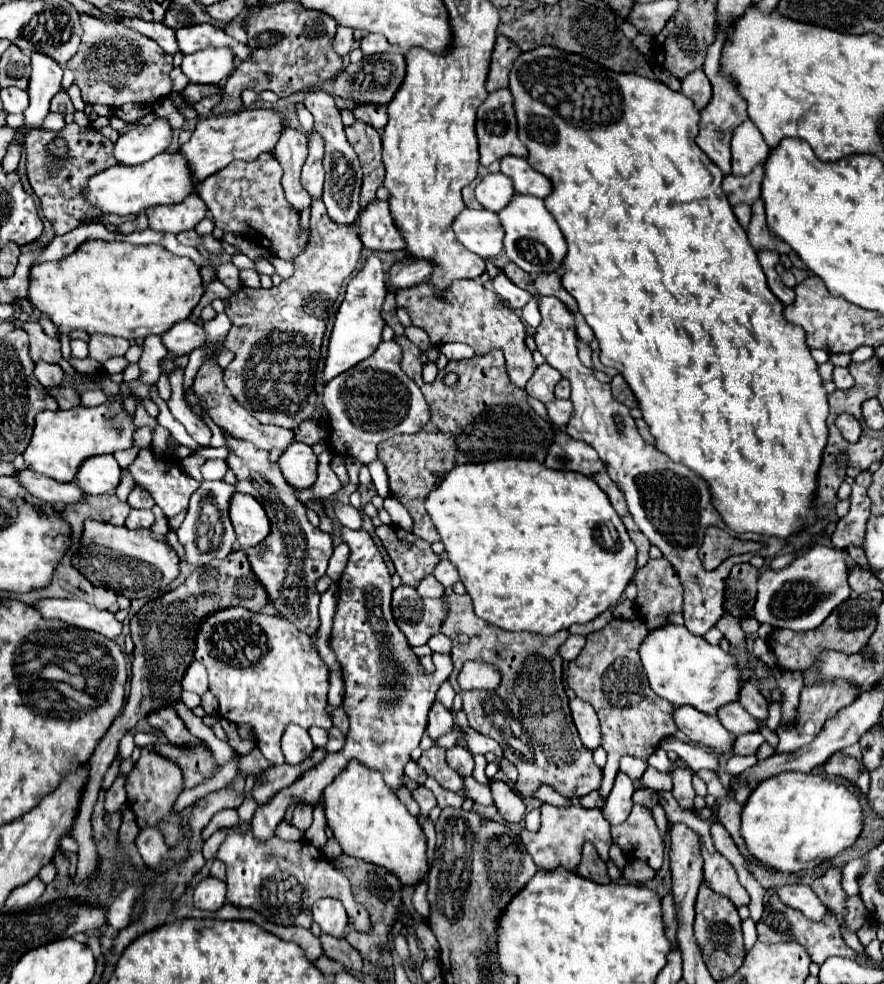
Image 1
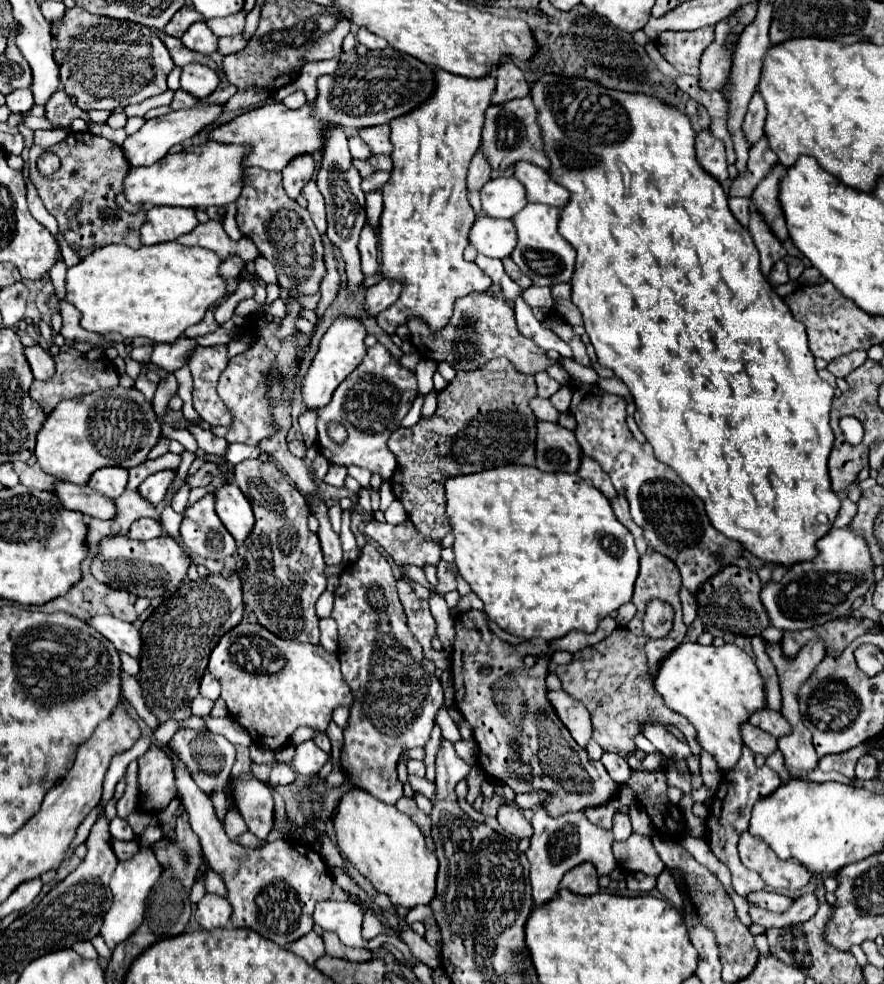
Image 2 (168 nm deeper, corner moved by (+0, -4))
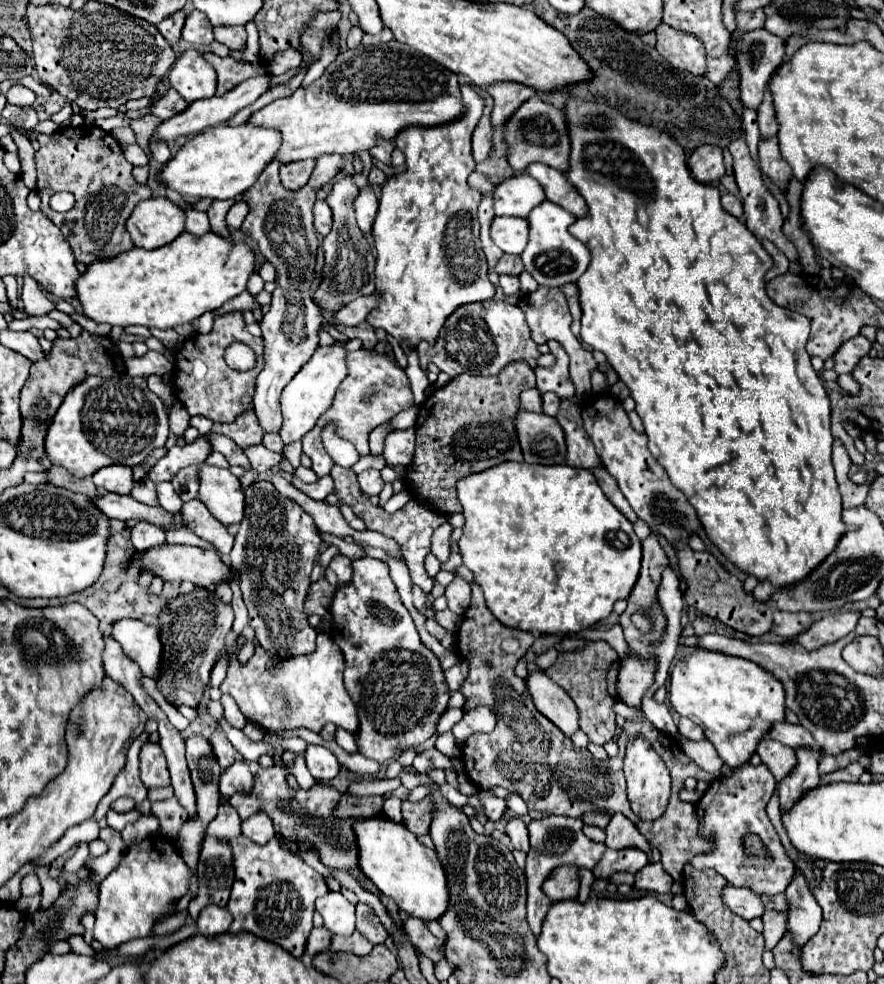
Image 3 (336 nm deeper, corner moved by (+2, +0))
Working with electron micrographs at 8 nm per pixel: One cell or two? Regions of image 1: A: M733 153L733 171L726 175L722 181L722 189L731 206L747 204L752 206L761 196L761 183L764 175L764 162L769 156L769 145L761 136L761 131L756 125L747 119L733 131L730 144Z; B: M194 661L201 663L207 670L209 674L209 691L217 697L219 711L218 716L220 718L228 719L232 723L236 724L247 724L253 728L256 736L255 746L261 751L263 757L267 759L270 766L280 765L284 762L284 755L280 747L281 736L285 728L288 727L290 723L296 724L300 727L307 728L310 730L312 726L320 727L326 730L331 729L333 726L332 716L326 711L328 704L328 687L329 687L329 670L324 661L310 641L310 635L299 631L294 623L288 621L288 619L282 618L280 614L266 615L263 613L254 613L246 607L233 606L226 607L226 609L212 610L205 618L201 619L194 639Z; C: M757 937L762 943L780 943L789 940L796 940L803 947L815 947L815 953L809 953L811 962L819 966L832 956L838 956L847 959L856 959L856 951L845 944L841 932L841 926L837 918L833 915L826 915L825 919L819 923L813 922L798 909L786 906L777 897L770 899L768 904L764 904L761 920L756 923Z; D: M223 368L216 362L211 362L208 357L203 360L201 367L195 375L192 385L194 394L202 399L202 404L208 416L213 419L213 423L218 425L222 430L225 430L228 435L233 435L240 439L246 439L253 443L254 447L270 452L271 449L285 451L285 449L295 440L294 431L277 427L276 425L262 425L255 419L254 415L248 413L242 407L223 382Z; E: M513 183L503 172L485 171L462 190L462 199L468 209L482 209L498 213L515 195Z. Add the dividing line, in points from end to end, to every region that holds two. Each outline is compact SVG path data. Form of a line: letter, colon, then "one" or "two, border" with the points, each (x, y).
A: two, border (763, 162), (758, 163), (747, 174), (731, 174)
B: one
C: one
D: one
E: two, border (482, 175), (473, 189), (475, 200), (482, 207)

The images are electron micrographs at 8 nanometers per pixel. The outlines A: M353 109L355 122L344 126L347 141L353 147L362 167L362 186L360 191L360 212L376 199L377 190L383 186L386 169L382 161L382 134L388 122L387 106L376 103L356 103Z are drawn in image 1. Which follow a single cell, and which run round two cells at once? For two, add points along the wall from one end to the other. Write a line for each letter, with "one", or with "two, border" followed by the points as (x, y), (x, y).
A: two, border (356, 120), (368, 122), (380, 133)

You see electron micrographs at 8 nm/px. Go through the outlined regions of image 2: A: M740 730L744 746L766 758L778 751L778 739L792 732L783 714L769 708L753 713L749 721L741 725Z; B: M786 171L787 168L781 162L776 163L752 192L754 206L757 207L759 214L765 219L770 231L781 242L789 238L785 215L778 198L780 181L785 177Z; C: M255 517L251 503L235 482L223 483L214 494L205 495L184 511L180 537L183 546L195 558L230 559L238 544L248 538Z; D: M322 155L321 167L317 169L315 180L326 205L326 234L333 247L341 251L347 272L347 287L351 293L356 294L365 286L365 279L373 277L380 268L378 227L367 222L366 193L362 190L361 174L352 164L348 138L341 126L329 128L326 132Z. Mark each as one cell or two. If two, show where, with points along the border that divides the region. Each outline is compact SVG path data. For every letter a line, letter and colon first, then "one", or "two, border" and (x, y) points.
A: two, border (748, 722), (763, 730), (777, 739)
B: one
C: two, border (214, 494), (215, 512), (237, 544)
D: two, border (366, 221), (361, 227), (357, 244), (361, 272), (366, 277)

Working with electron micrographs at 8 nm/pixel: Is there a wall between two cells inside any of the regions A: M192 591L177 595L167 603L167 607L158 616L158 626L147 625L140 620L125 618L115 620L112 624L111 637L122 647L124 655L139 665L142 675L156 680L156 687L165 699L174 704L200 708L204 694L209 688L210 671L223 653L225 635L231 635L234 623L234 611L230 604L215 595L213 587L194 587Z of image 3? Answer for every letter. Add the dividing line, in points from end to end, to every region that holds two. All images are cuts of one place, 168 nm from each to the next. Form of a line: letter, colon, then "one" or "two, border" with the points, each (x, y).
A: two, border (158, 626), (161, 654), (155, 675), (156, 679)

